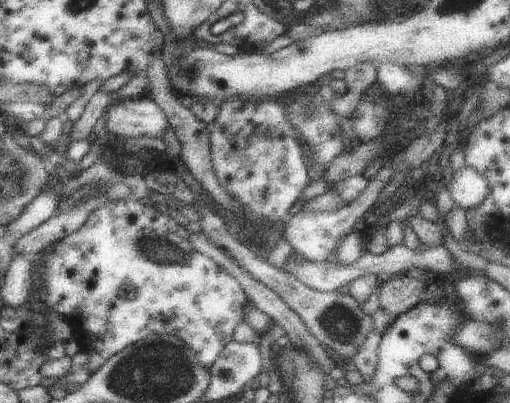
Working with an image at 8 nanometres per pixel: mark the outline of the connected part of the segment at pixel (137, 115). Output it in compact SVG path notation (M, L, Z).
M126 98L112 101L105 108L108 136L118 137L159 137L170 128L162 108L147 98Z

